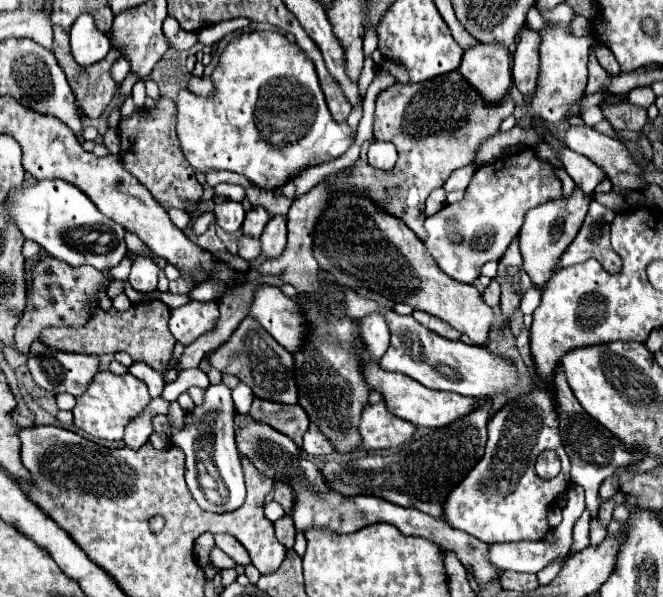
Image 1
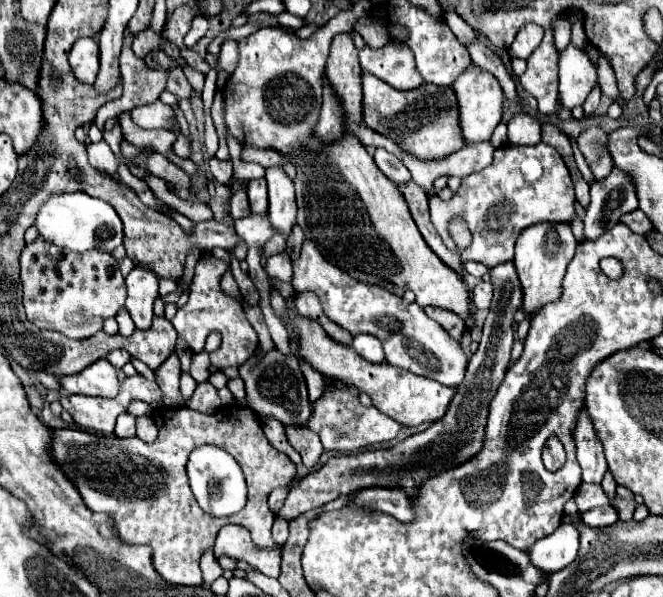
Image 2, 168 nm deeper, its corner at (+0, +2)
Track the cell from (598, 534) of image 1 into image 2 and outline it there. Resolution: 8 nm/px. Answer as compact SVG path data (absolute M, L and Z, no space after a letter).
M598 506L598 508L592 508L588 512L582 514L582 522L586 526L592 526L592 528L604 528L604 526L612 526L614 522L618 522L618 512L612 508L612 506Z

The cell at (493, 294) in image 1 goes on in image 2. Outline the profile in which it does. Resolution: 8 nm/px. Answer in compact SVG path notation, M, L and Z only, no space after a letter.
M480 282L472 290L472 302L476 308L488 308L492 300L492 284L490 282Z

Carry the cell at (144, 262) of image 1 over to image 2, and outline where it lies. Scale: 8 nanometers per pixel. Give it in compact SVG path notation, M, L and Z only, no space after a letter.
M136 266L126 276L126 286L128 286L126 310L130 318L134 320L138 330L148 330L152 326L154 300L158 298L158 278L150 270Z

